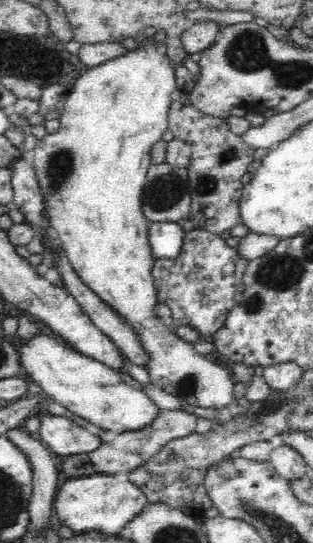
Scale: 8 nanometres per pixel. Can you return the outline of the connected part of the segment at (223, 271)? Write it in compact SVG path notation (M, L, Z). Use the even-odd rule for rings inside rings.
M205 228L185 233L180 256L174 260L155 260L151 272L157 300L170 308L174 327L193 328L202 337L220 330L235 304L237 286L248 261L234 247L226 245L220 235Z

